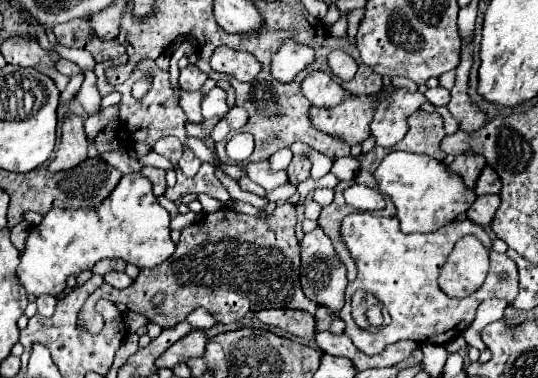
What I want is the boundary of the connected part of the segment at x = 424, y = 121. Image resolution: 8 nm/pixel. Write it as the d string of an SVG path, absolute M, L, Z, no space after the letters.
M415 112L409 118L409 134L403 142L395 146L395 150L407 150L415 154L429 154L435 160L443 160L445 152L441 152L439 144L445 132L443 132L443 118L437 112Z

